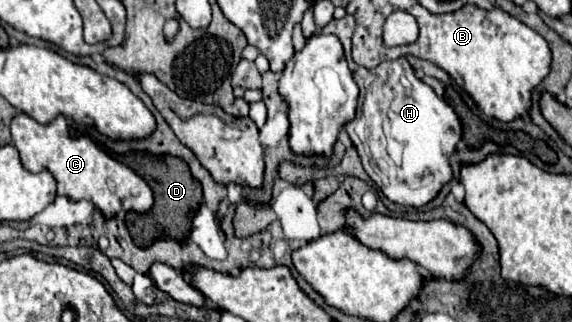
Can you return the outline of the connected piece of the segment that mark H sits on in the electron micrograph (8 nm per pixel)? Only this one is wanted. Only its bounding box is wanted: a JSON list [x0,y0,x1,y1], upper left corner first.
[323,16,461,206]

